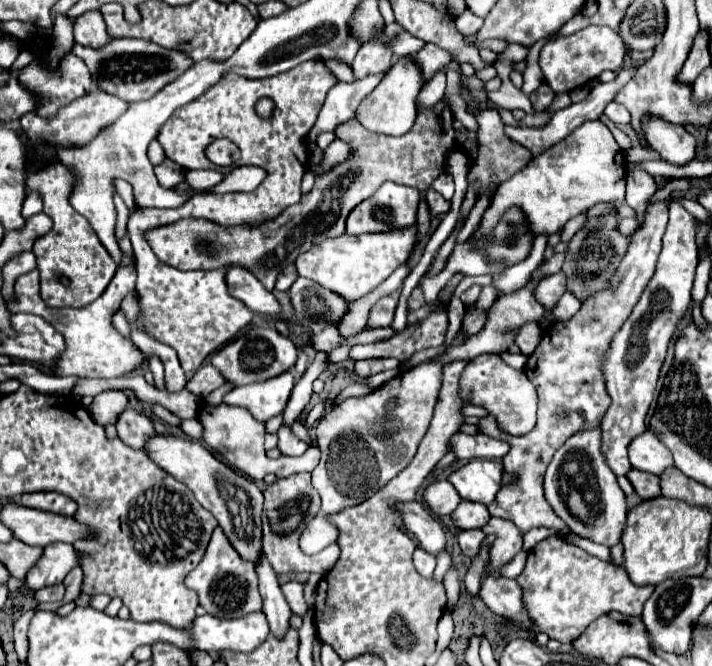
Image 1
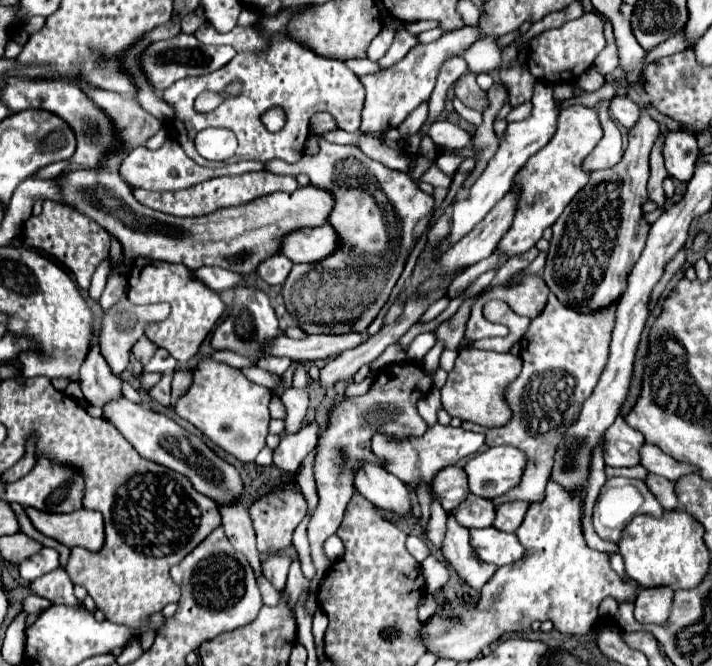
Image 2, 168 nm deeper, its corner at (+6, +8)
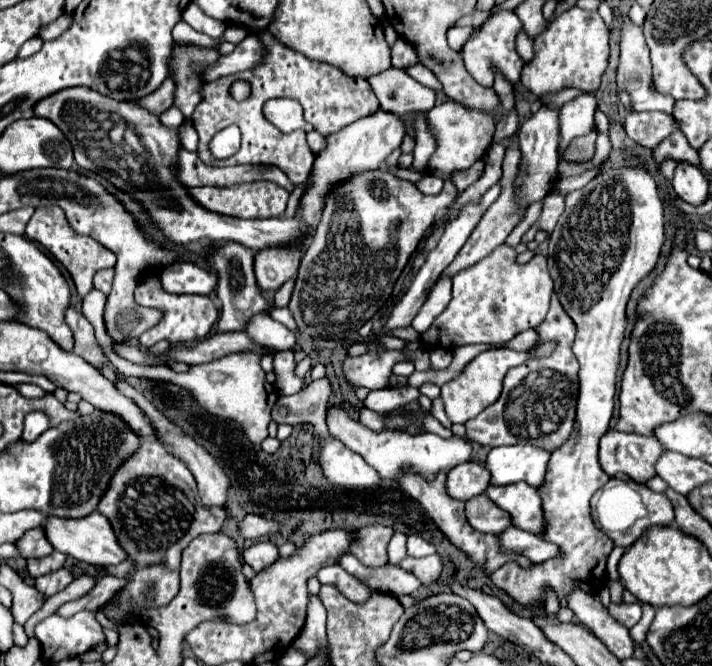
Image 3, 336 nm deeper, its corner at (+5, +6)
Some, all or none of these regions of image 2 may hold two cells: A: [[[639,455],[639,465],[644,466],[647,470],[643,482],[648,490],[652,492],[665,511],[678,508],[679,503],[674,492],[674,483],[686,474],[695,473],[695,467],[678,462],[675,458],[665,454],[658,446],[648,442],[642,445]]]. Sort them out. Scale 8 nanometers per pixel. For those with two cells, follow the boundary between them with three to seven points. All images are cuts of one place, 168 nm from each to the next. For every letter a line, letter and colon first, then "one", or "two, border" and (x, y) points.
A: two, border (647, 472), (657, 473), (673, 483)

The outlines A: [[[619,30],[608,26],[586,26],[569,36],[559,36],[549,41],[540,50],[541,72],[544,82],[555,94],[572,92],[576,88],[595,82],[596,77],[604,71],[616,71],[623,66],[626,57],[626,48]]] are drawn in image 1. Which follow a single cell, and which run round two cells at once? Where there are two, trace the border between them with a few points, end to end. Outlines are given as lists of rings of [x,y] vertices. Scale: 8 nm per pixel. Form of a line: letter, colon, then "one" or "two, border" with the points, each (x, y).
A: one

